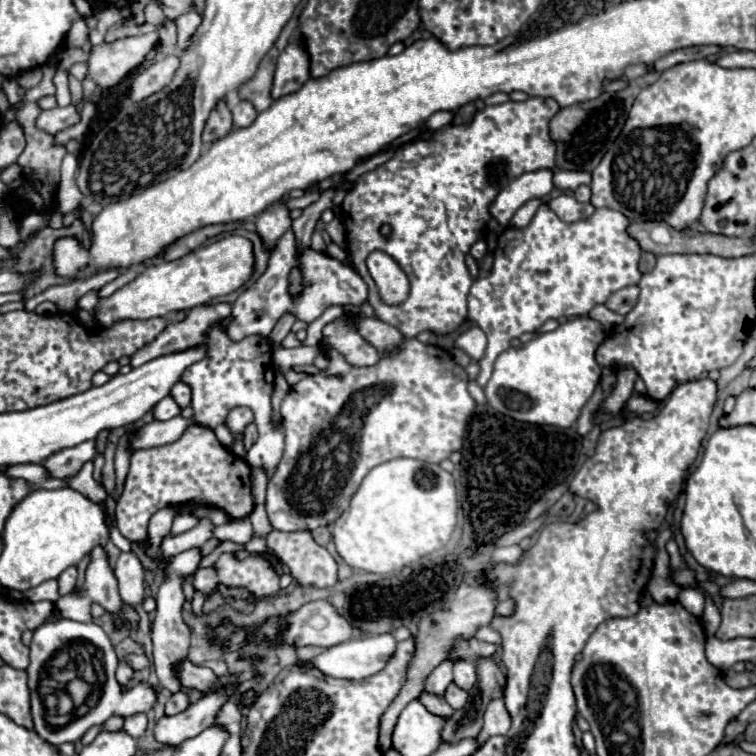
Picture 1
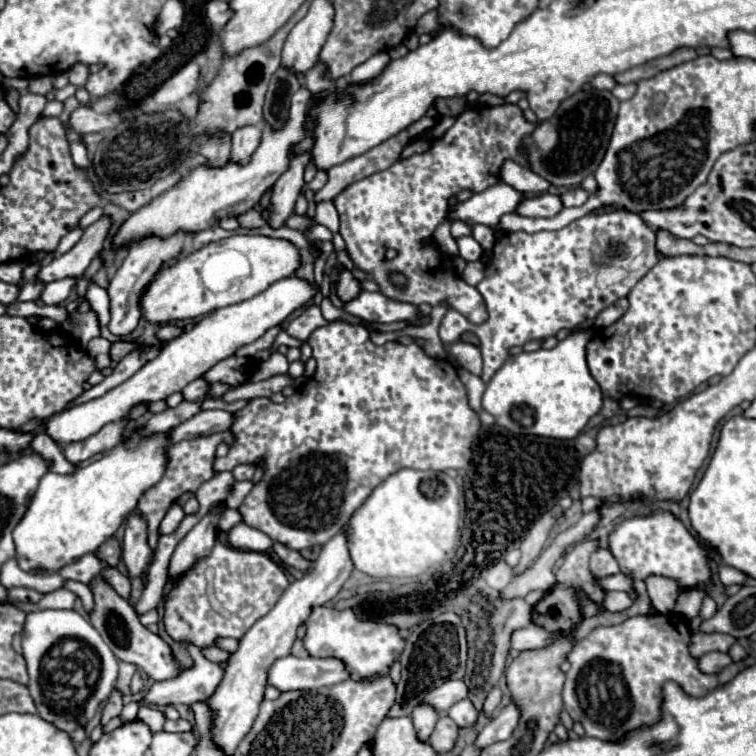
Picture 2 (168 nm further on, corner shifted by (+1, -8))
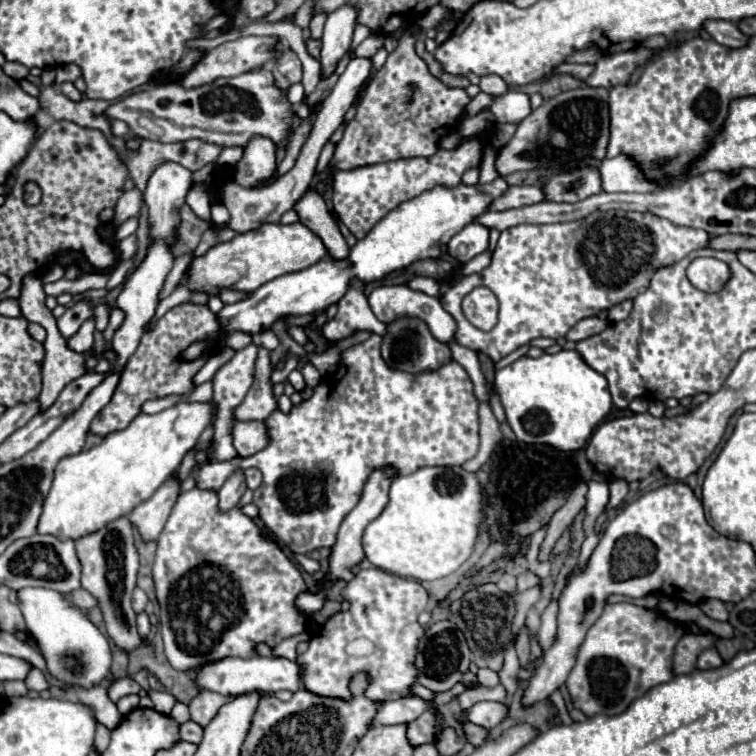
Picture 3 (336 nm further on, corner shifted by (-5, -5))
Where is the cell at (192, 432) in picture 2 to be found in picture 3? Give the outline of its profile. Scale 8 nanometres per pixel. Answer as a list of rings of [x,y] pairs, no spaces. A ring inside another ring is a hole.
[[[266,349],[258,351],[258,361],[256,361],[256,375],[254,375],[254,385],[248,391],[246,399],[234,409],[234,419],[236,421],[264,421],[276,409],[276,397],[272,395],[272,383],[270,383],[270,373],[272,373],[272,363],[270,363],[270,353]]]

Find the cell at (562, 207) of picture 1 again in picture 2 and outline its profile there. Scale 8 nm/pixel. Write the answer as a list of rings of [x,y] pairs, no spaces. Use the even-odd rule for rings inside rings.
[[[542,192],[532,198],[522,198],[522,202],[516,206],[514,214],[530,216],[530,218],[552,218],[562,210],[562,202],[558,196],[550,192]]]

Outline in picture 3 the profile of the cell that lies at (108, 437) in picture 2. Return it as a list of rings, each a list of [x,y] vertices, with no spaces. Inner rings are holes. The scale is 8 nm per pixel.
[[[184,303],[184,305],[178,305],[178,307],[170,309],[158,321],[158,325],[152,331],[146,331],[142,335],[138,349],[128,359],[128,363],[126,363],[126,367],[120,375],[120,383],[116,387],[116,393],[114,393],[112,401],[96,415],[96,419],[90,425],[90,433],[98,435],[98,437],[106,437],[110,433],[122,431],[140,415],[140,409],[142,409],[144,401],[156,399],[156,397],[166,397],[166,395],[186,395],[186,393],[190,393],[194,389],[192,387],[192,377],[204,365],[206,357],[202,357],[200,361],[186,363],[186,361],[178,359],[178,353],[180,353],[180,349],[184,349],[192,341],[216,339],[216,335],[218,335],[216,315],[208,309],[208,305]]]

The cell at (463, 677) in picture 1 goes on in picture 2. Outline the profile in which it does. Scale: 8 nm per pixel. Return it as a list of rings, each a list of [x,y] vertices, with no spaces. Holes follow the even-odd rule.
[[[448,680],[446,684],[430,690],[420,702],[430,704],[434,710],[446,714],[450,706],[464,700],[466,696],[468,696],[468,688],[466,688],[466,684],[462,680]]]

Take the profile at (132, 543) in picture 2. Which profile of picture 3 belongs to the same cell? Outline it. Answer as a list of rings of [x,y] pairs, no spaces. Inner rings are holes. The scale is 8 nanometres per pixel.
[[[170,477],[166,483],[160,485],[160,489],[148,501],[144,501],[144,505],[138,505],[128,515],[130,523],[138,529],[144,543],[158,541],[164,529],[164,523],[170,517],[172,505],[178,499],[178,491],[180,491],[180,485],[174,481],[174,477]]]

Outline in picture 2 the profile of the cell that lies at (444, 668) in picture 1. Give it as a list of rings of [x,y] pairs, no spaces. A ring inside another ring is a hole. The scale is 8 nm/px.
[[[422,704],[422,706],[414,708],[414,712],[412,712],[412,722],[414,722],[414,728],[416,728],[416,732],[418,732],[418,740],[428,742],[430,732],[434,730],[434,724],[436,724],[438,716],[440,716],[440,714],[438,714],[432,706],[428,706],[428,704]]]

